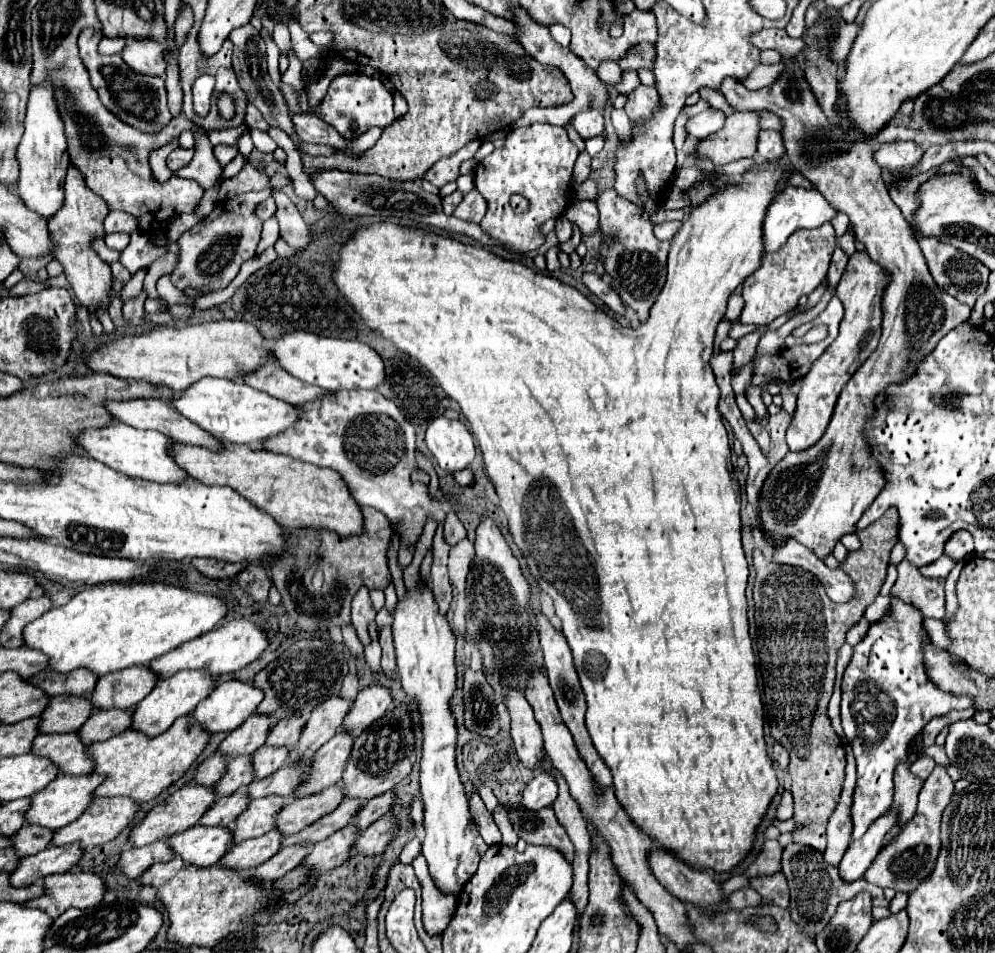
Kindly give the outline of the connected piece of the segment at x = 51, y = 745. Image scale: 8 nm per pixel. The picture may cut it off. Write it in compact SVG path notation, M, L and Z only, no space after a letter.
M78 731L42 733L36 737L32 753L48 757L66 775L88 775L94 771L94 759L88 755L88 747L80 741Z

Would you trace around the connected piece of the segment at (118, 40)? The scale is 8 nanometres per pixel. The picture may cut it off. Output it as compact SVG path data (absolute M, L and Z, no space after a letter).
M104 35L98 49L102 55L114 55L114 53L120 53L124 45L126 45L126 37L106 37Z

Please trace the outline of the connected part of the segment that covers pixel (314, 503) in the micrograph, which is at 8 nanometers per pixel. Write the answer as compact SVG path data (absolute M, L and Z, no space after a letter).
M172 443L170 457L188 473L188 477L200 483L232 487L258 509L270 513L284 529L318 527L336 531L338 535L356 535L362 529L360 507L356 501L352 501L352 495L344 489L344 481L340 481L332 469L322 469L288 455L276 455L264 449L228 443L222 451Z

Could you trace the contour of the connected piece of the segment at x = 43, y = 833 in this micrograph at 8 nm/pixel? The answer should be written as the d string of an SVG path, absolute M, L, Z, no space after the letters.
M24 825L16 835L12 835L12 847L22 855L34 855L50 847L54 831L40 825Z

